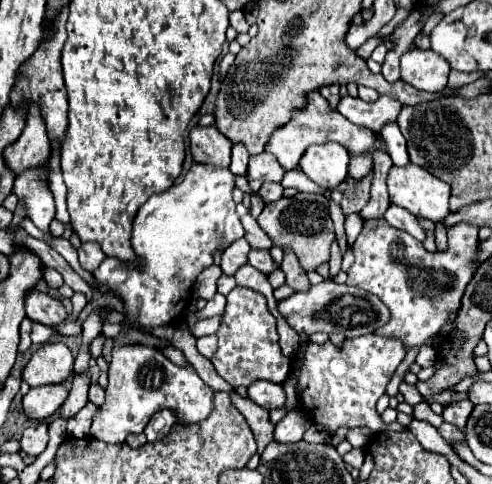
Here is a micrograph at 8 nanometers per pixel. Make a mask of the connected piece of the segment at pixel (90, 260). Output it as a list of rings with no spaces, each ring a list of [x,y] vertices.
[[[82,243],[82,247],[78,249],[78,259],[80,259],[80,265],[84,271],[94,271],[98,269],[98,265],[104,261],[104,253],[100,249],[100,245],[96,243]]]

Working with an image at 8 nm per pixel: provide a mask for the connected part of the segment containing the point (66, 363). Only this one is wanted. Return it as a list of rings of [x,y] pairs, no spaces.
[[[44,343],[36,349],[22,371],[22,379],[30,387],[62,383],[74,365],[72,351],[64,343]]]

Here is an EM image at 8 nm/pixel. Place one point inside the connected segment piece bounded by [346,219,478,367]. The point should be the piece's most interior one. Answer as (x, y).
(421, 289)

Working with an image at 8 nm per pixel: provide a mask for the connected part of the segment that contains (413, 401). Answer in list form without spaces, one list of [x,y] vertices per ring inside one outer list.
[[[402,383],[402,385],[398,387],[398,391],[404,395],[404,401],[406,401],[406,403],[410,403],[412,407],[414,407],[414,405],[418,405],[418,403],[422,401],[422,395],[418,393],[416,385],[408,385],[408,383]]]

